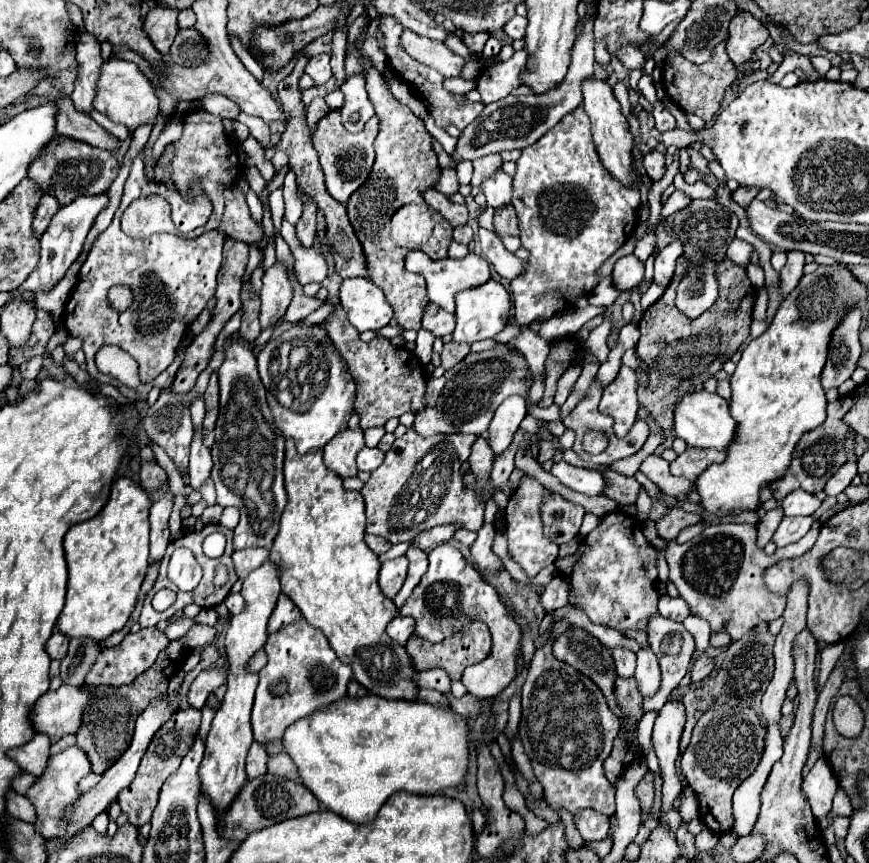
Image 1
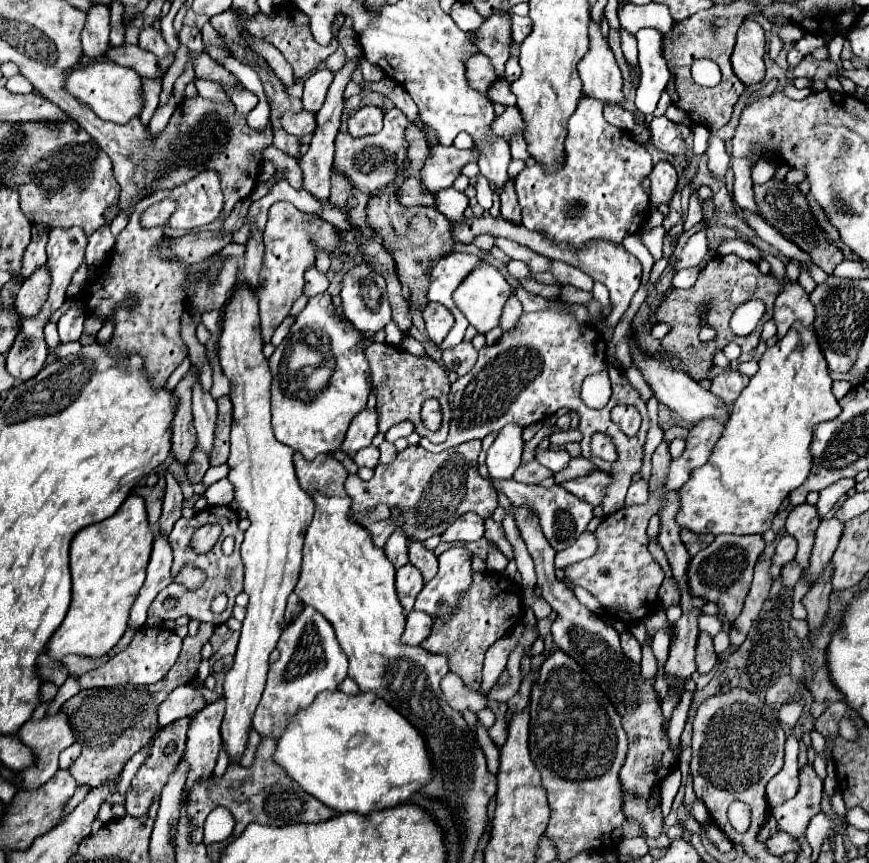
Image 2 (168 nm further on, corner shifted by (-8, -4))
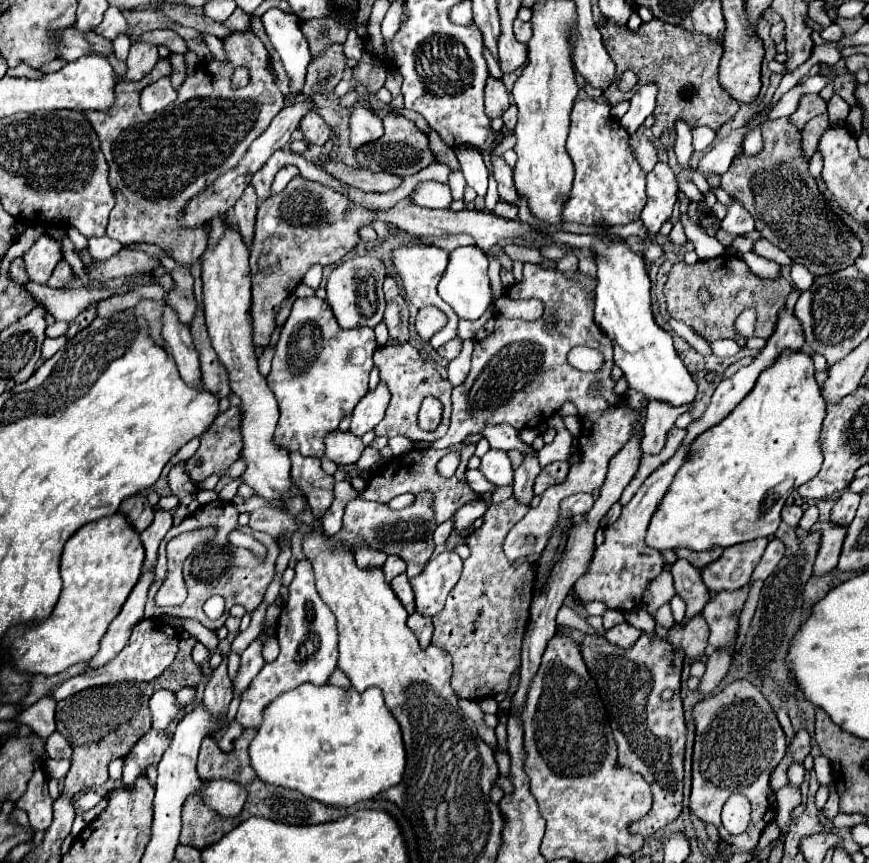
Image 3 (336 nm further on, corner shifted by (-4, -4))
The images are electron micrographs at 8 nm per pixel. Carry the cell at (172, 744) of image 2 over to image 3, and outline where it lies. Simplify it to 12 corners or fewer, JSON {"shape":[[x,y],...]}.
{"shape":[[149,730],[127,754],[123,786],[131,790],[171,744]]}

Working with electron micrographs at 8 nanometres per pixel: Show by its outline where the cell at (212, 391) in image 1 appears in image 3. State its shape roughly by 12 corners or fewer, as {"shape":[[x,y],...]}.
{"shape":[[239,408],[201,434],[185,462],[191,480],[223,476],[239,458]]}

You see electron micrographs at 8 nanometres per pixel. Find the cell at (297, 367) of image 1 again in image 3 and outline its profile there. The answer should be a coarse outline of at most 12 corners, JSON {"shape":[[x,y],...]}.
{"shape":[[297,298],[267,376],[275,444],[317,456],[367,394],[371,328]]}

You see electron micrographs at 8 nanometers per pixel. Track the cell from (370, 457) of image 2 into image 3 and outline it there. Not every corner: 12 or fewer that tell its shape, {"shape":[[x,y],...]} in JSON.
{"shape":[[349,432],[327,436],[325,454],[335,464],[355,464],[365,450]]}

